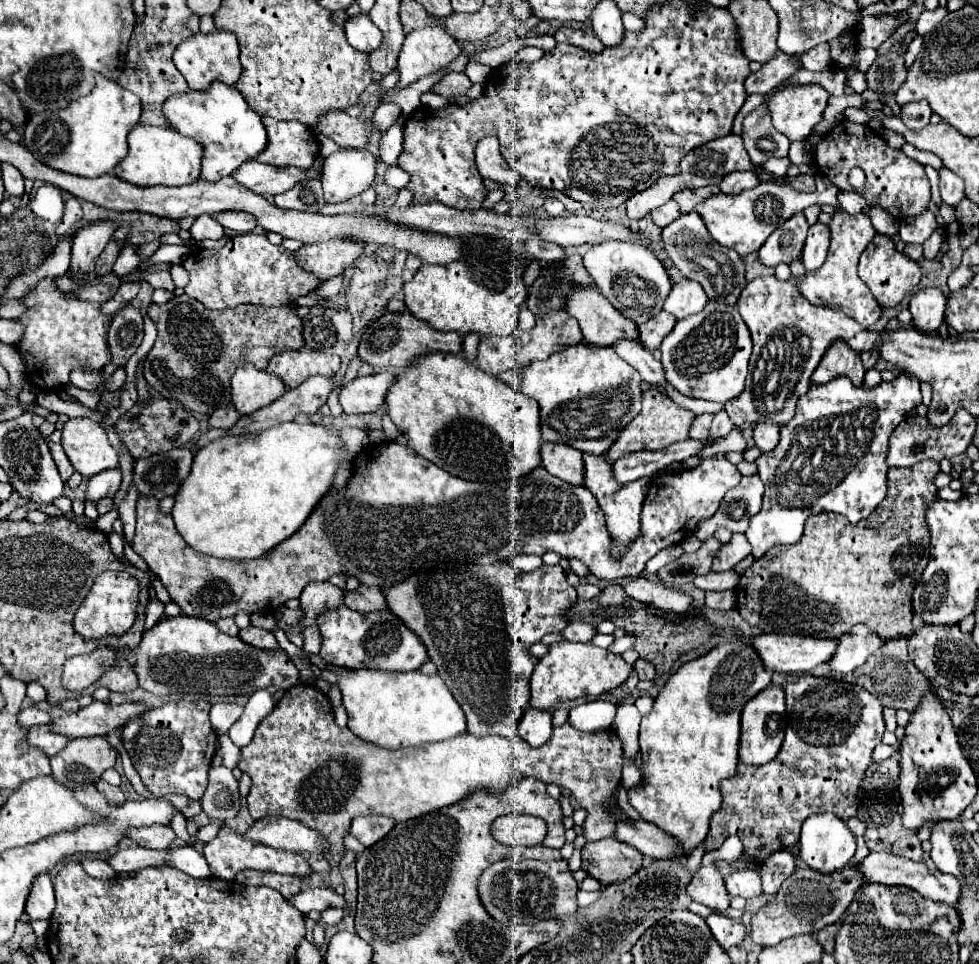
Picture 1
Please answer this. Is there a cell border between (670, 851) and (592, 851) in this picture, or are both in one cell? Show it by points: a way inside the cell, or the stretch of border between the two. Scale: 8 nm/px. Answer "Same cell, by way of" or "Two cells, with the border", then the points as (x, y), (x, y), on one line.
Two cells, with the border (612, 837), (616, 841), (623, 842), (623, 844), (628, 844), (639, 850), (646, 861)

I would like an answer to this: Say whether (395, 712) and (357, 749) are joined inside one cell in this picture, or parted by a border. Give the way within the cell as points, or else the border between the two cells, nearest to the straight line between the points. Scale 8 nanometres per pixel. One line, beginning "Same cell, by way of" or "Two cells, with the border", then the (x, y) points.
Two cells, with the border (348, 727), (357, 738), (361, 738), (361, 740), (369, 742), (369, 744), (380, 746), (385, 750), (409, 749), (410, 747), (418, 746)

